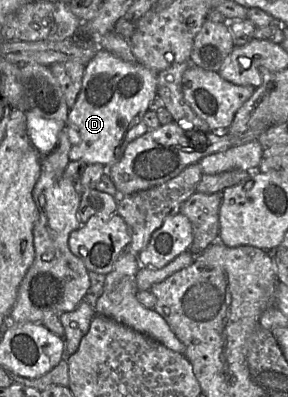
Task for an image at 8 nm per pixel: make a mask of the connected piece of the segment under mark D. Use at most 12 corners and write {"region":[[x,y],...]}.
{"region":[[99,48],[69,109],[71,161],[117,163],[157,74]]}

